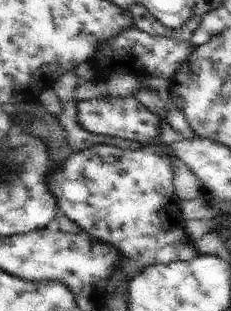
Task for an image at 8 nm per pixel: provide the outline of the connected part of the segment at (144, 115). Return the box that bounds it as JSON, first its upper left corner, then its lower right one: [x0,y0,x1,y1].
[77,94,164,144]

